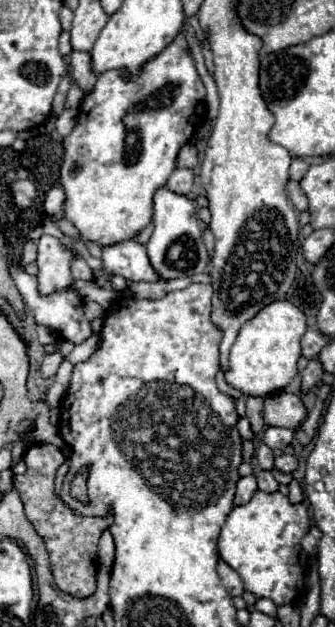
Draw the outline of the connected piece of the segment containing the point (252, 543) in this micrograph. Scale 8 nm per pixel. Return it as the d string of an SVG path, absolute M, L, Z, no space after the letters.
M261 490L241 506L229 512L219 536L219 556L243 580L245 590L257 598L271 598L277 606L293 604L305 588L305 574L301 564L301 540L311 528L311 516L305 502L291 504L281 492L265 494Z

